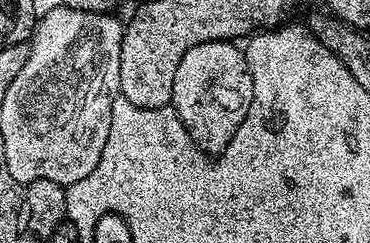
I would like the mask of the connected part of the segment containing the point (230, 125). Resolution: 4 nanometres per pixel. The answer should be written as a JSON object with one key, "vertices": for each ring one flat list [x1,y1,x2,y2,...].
{"vertices":[[209,40,200,46,192,46,192,50,188,50,184,58,180,58,180,66,176,66,170,104,180,122,184,122,190,139,207,154,221,153,228,146,228,142,232,142,232,134,238,133,240,122,244,122,248,106,254,99,255,73,252,71,251,61,250,64,246,61,245,54,238,47,237,43,228,40]]}

